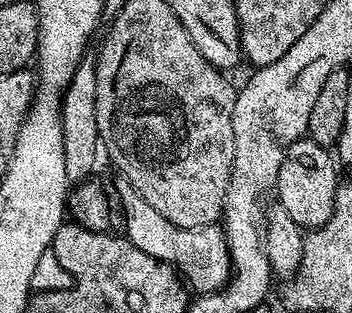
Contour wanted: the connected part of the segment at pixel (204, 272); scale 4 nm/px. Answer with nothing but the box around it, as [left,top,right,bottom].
[118,179,233,293]

